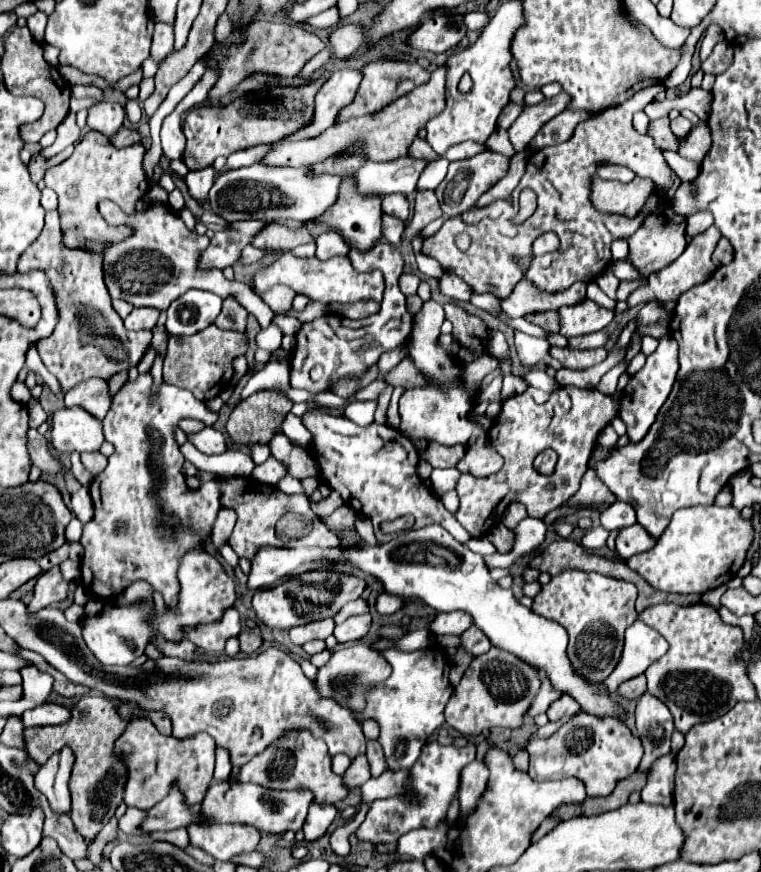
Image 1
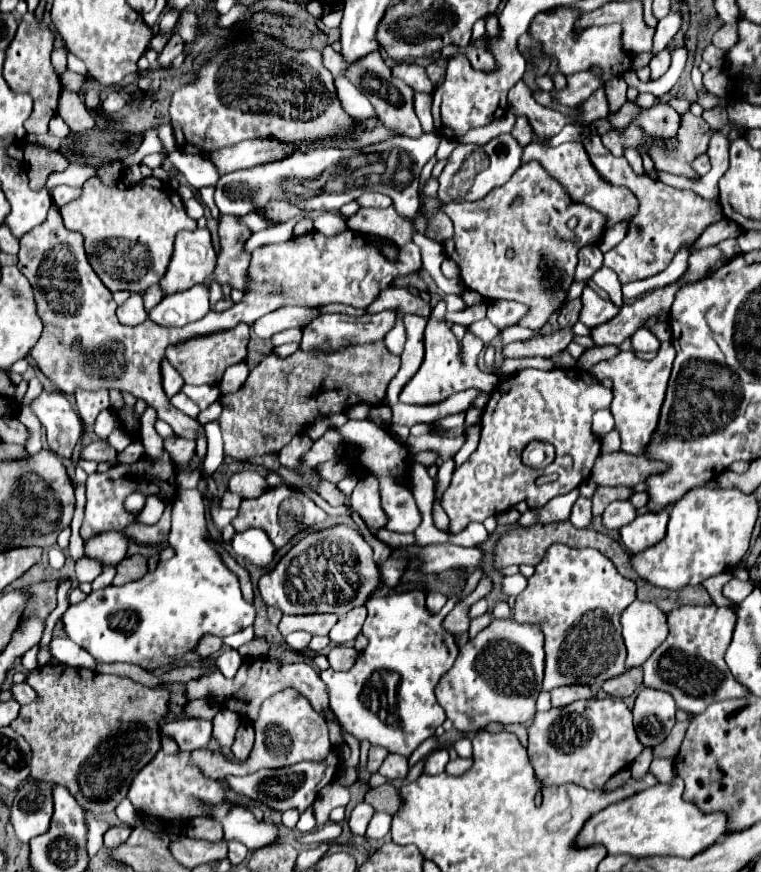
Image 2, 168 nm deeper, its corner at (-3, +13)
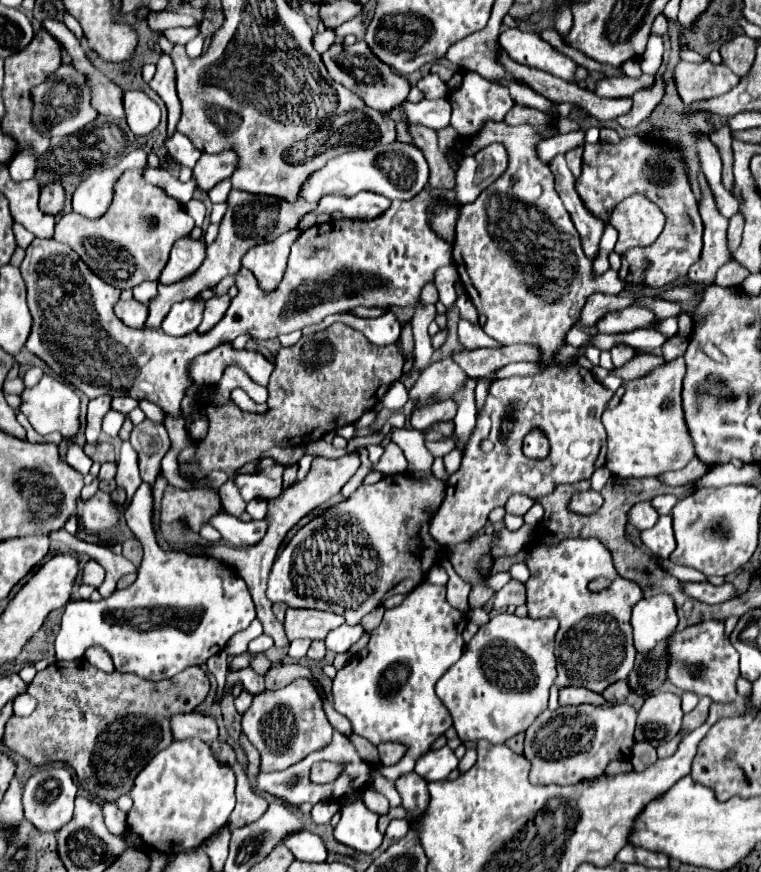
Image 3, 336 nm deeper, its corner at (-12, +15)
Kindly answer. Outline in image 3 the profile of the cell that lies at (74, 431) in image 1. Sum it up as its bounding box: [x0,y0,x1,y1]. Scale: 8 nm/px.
[20,374,80,438]

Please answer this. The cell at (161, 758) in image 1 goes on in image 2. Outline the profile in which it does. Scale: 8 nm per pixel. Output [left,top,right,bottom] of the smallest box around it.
[161,718,213,752]

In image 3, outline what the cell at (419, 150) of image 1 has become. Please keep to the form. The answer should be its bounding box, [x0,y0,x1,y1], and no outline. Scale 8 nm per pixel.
[322,42,410,110]

